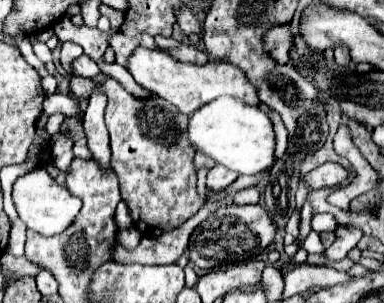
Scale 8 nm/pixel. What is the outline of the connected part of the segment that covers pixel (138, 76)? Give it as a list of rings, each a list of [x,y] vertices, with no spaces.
[[[139,46],[127,60],[129,74],[135,78],[137,84],[141,84],[143,88],[151,90],[155,96],[171,102],[173,106],[177,106],[183,114],[191,114],[197,108],[201,108],[203,104],[215,100],[217,96],[223,94],[231,94],[237,100],[243,100],[251,106],[259,104],[257,92],[255,88],[247,82],[247,78],[243,76],[243,72],[237,66],[231,66],[227,62],[207,62],[205,66],[195,66],[195,64],[183,64],[175,58],[171,58],[167,52],[163,52],[161,48],[143,48]]]

